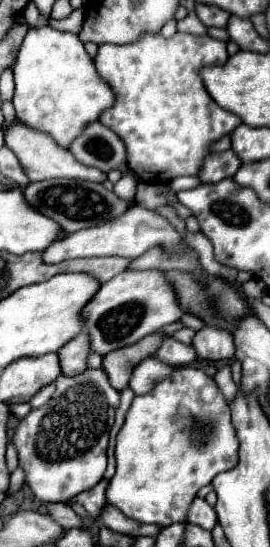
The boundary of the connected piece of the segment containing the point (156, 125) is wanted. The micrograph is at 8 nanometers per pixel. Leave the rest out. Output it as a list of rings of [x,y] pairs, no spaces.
[[[146,33],[140,41],[132,45],[100,45],[94,57],[96,69],[104,81],[114,87],[116,105],[100,115],[100,123],[110,127],[120,135],[128,151],[128,167],[146,183],[168,183],[174,177],[200,173],[200,165],[204,157],[210,155],[210,145],[220,141],[224,135],[232,133],[236,125],[240,125],[240,117],[224,111],[206,91],[204,81],[200,77],[200,69],[208,65],[222,65],[228,61],[226,43],[218,41],[210,35],[188,35],[176,33],[166,39],[160,33]]]

